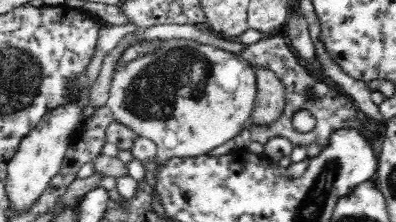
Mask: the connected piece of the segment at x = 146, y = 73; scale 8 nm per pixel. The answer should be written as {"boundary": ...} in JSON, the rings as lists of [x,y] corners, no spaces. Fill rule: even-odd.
{"boundary":[[[172,38],[160,40],[151,51],[117,65],[107,104],[116,121],[156,144],[154,159],[160,162],[173,157],[208,155],[216,147],[238,137],[251,120],[256,94],[254,68],[240,55],[194,40]]]}

